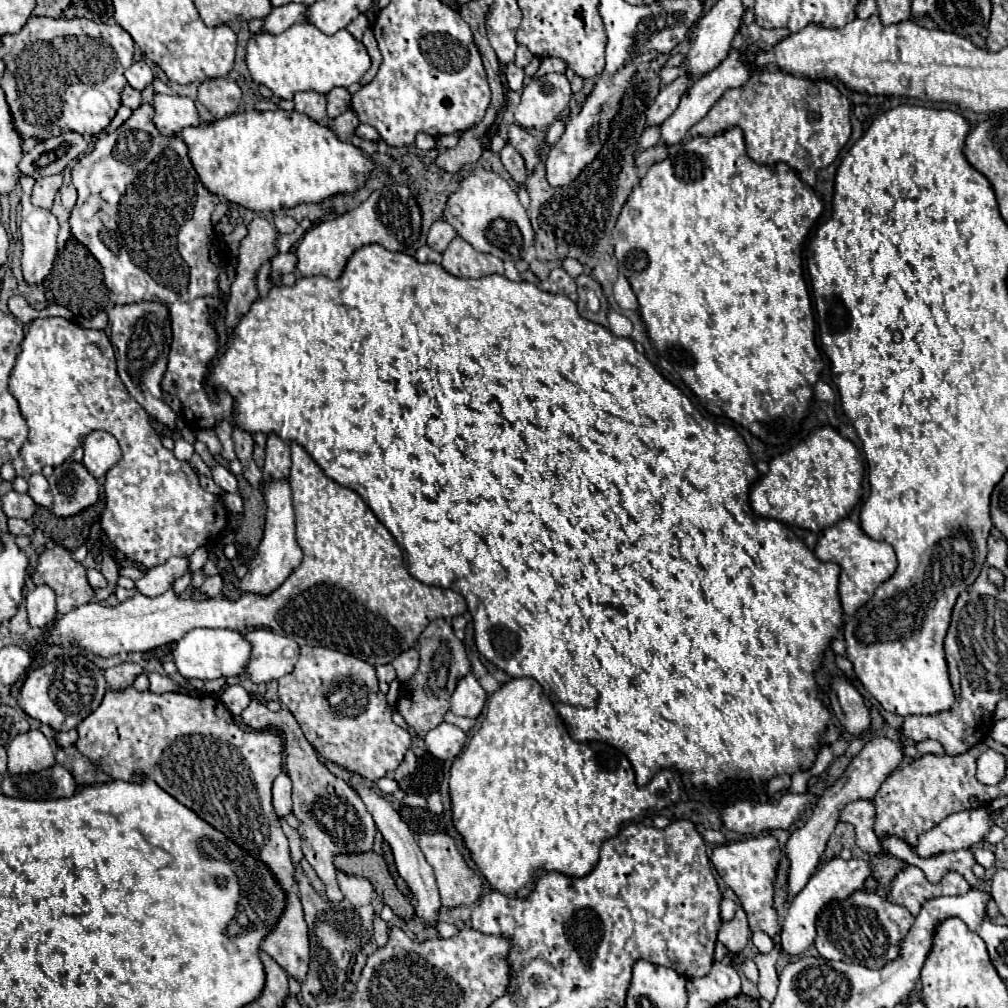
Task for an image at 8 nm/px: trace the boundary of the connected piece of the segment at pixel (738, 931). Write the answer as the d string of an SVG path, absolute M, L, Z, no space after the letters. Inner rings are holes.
M739 908L733 920L721 924L719 942L723 942L729 948L729 952L739 954L747 946L749 934L751 932L749 932L749 924L747 924L747 914L743 908Z

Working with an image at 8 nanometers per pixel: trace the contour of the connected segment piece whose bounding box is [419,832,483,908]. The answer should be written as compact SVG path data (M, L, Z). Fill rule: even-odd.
M437 832L437 834L421 834L419 836L419 846L421 846L421 852L425 854L425 860L435 870L435 878L437 878L439 894L441 894L441 904L445 908L469 906L469 904L473 904L481 896L481 884L483 884L481 876L465 864L465 860L459 854L455 842L447 834L443 834L443 832Z

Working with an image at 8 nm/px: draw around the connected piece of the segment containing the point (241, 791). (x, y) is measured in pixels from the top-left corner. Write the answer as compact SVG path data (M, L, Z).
M129 686L125 690L107 688L99 708L77 726L77 734L75 748L105 774L135 780L135 772L141 770L205 822L271 866L277 882L287 890L287 910L261 948L289 976L303 982L309 964L307 924L293 880L289 844L271 806L271 784L281 774L283 762L279 732L243 732L233 722L225 704L211 696L153 694L137 692Z

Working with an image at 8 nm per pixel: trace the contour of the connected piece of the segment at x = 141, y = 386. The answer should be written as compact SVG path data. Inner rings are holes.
M137 302L127 306L113 306L109 310L109 326L111 344L117 358L117 370L127 386L129 394L159 422L169 428L183 428L183 420L165 404L161 392L161 378L167 370L167 356L171 346L171 318L169 310L161 302Z

